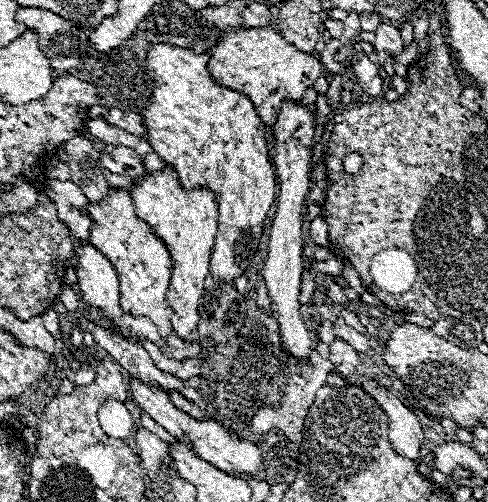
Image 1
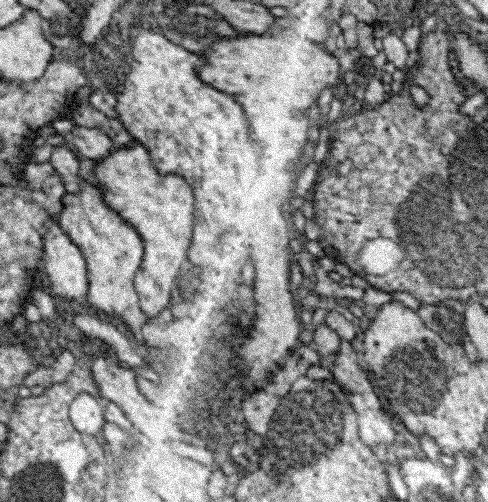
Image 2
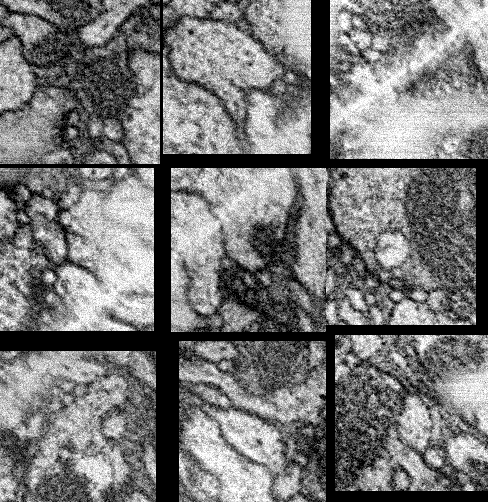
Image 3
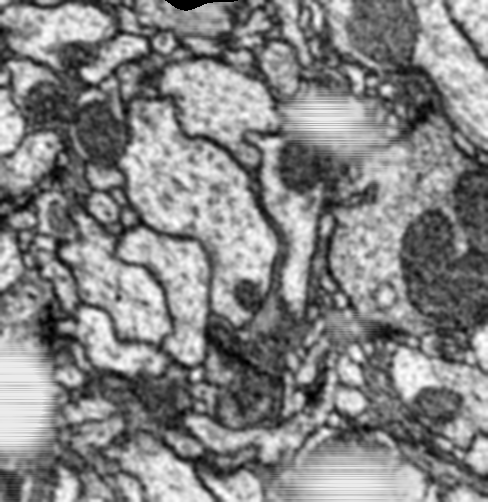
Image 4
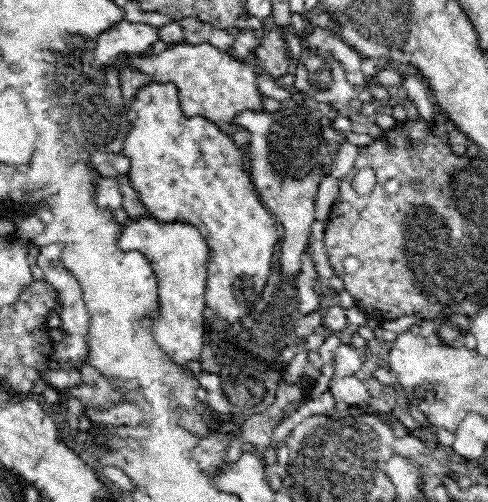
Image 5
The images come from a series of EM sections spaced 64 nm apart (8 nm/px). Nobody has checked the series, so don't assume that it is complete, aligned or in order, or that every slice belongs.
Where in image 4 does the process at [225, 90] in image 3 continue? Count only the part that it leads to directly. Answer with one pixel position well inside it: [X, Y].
[213, 100]

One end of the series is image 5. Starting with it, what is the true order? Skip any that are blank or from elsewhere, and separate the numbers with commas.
5, 4, 3, 1, 2

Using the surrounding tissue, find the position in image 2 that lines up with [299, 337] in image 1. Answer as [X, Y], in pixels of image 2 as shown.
[284, 326]

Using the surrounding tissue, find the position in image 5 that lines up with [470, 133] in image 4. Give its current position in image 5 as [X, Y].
[464, 120]

